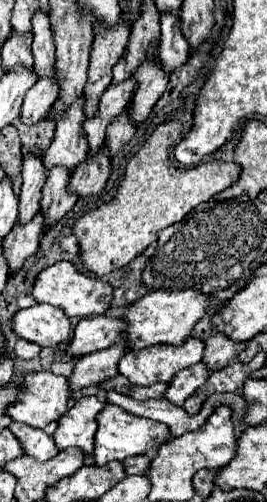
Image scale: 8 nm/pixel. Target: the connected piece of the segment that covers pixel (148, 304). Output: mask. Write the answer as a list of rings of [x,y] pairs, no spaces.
[[[180,289],[180,291],[152,291],[144,295],[140,301],[130,305],[124,319],[128,321],[126,337],[130,339],[130,349],[144,349],[158,343],[182,345],[190,335],[194,325],[208,313],[212,305],[212,295],[196,293],[196,289]]]

